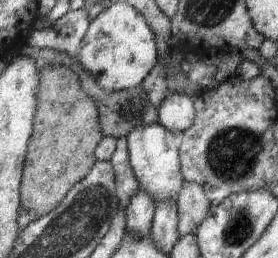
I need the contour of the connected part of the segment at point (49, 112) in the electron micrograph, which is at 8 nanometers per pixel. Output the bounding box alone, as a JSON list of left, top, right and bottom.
[19,65,104,219]

